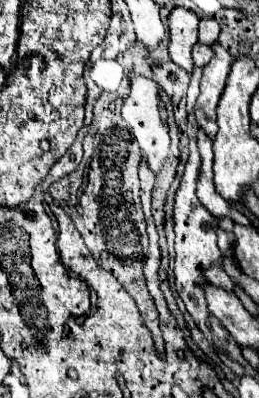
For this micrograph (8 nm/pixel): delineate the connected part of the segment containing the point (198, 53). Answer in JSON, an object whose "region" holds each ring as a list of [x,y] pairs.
{"region":[[[195,43],[195,47],[193,47],[193,63],[197,67],[205,67],[211,61],[211,55],[213,55],[213,51],[211,51],[209,45]]]}

